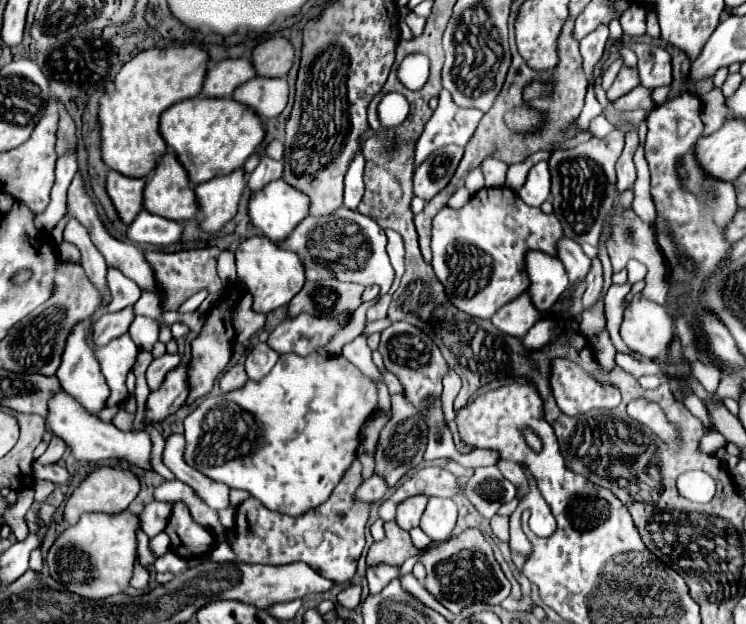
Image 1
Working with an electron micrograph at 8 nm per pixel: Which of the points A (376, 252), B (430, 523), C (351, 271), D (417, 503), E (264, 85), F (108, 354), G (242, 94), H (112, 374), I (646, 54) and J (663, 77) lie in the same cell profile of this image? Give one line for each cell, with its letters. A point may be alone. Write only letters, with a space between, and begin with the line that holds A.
A C
B
D
E G
F H
I J

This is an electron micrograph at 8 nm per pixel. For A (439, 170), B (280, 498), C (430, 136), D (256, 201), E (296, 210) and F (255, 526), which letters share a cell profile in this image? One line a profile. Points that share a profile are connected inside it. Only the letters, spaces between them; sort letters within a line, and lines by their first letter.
A
B
C
D E
F

